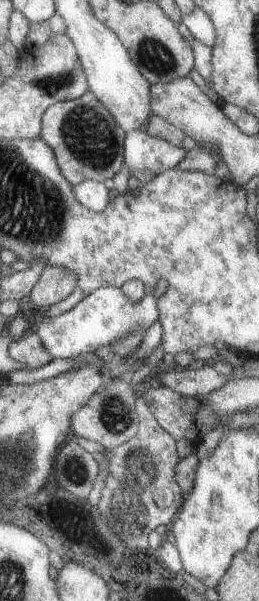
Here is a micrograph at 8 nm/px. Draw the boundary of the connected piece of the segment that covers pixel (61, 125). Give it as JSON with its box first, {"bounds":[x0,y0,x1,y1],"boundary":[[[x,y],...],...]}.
{"bounds":[41,92,126,187],"boundary":[[[85,92],[81,97],[69,101],[53,104],[42,115],[41,139],[53,149],[61,173],[74,187],[87,180],[104,182],[111,179],[124,166],[124,135],[126,133],[119,127],[109,110],[94,96],[93,92]]]}

